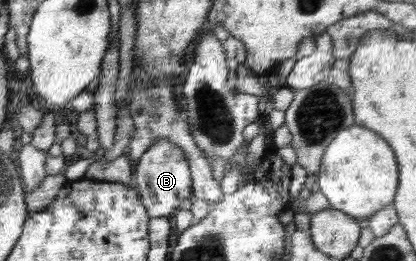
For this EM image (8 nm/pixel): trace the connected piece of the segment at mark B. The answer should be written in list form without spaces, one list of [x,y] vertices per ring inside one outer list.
[[[155,139],[155,143],[151,144],[151,147],[148,147],[139,161],[133,165],[133,172],[137,182],[135,188],[140,191],[141,199],[144,200],[149,215],[154,218],[167,218],[191,195],[191,165],[185,153],[181,151],[181,147],[177,147],[173,141]]]

